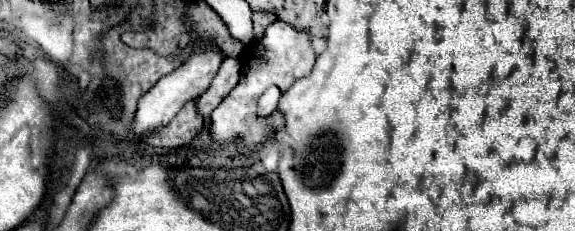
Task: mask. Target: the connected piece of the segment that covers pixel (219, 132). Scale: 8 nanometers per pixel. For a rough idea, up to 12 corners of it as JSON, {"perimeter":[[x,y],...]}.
{"perimeter":[[278,20],[254,44],[238,86],[212,112],[216,140],[254,152],[282,114],[256,116],[258,96],[312,72],[310,36]]}

